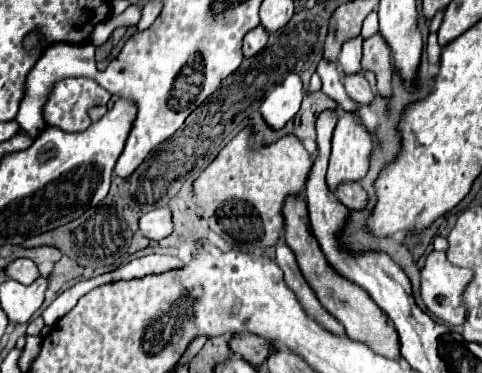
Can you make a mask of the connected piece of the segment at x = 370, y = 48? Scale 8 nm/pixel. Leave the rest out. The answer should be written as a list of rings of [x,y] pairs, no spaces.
[[[376,33],[374,37],[364,41],[364,57],[362,57],[362,67],[366,71],[376,73],[376,87],[378,87],[378,95],[384,99],[392,97],[392,63],[390,63],[390,49],[386,47],[386,43],[380,39],[380,35]]]

